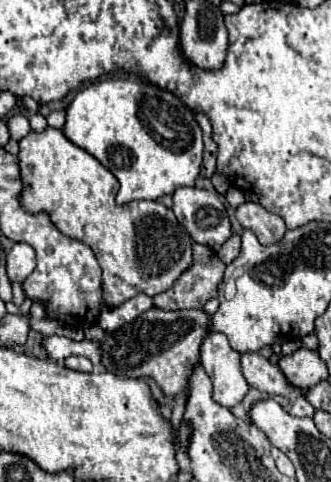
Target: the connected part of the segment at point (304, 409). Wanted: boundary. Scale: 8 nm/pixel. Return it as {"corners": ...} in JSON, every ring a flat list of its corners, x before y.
{"corners":[[301,395,301,397,297,397,297,399,295,399,295,403,291,405,289,413,291,413,291,415,295,415,295,417,313,417,315,409,313,409,313,407,311,407,311,403]]}

